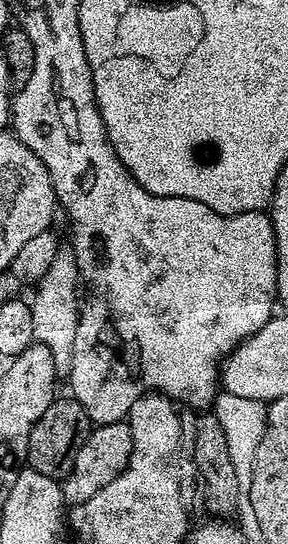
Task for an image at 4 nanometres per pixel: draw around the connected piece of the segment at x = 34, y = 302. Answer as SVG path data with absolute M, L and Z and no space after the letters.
M60 247L53 263L49 263L45 275L37 283L36 289L39 290L36 291L35 298L30 298L29 301L33 311L35 340L38 344L49 347L49 351L53 355L55 372L59 375L67 375L71 371L73 339L77 339L77 323L81 308L81 289L77 284L78 281L79 268L75 252L69 247Z

